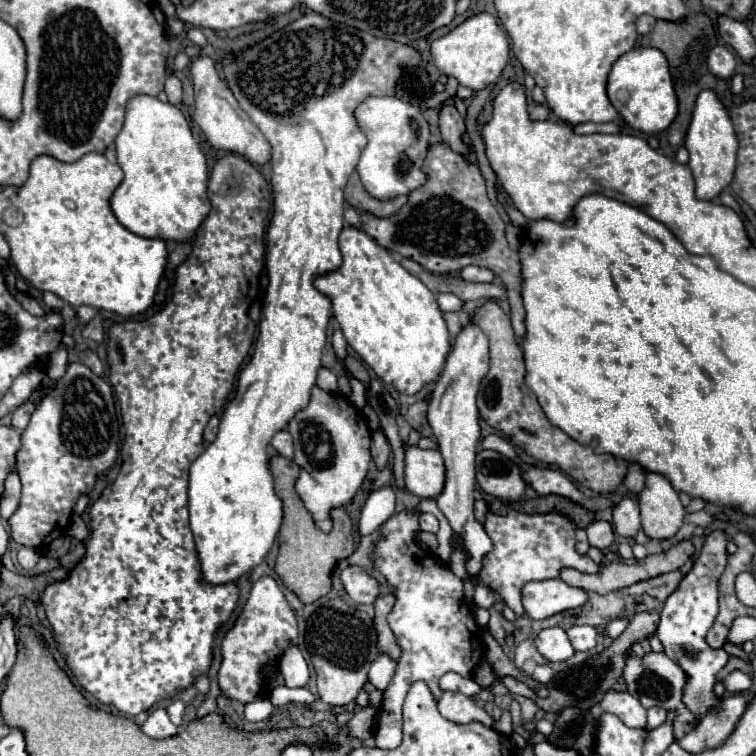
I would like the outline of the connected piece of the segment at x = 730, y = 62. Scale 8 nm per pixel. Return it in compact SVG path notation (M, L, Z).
M716 45L708 53L708 69L712 75L720 79L730 79L734 75L734 67L736 67L736 59L726 45Z

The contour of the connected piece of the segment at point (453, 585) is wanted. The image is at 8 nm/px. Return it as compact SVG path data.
M412 511L396 513L382 525L384 541L376 543L374 551L376 567L384 573L396 595L396 603L392 613L388 615L388 623L396 639L400 639L402 647L396 675L384 691L374 733L376 747L380 749L396 749L402 743L402 703L410 683L418 679L426 681L430 691L434 693L434 699L438 701L442 697L438 679L444 673L454 671L470 677L474 673L474 667L484 657L482 631L480 627L476 627L474 617L464 601L462 581L450 571L448 565L436 565L436 557L430 551L418 547L418 531L418 517Z

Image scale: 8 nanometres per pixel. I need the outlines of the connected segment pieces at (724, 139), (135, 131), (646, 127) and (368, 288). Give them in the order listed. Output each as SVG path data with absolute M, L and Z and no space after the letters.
M702 91L700 99L696 99L696 109L692 113L684 145L690 153L688 167L692 169L696 181L696 197L704 201L718 199L720 193L732 183L734 169L736 169L738 139L734 135L734 127L728 113L724 105L718 101L714 91Z
M150 95L132 97L126 105L124 127L116 137L116 155L124 171L124 181L110 199L116 219L140 237L176 243L192 241L210 213L206 197L208 167L182 111Z
M636 47L624 53L612 67L608 75L608 99L634 131L660 133L664 131L678 113L678 103L674 95L674 85L664 53L654 47Z
M358 227L342 229L340 253L342 265L330 273L318 275L314 279L314 287L332 301L332 313L338 319L348 345L376 371L376 375L402 393L418 393L424 383L430 383L440 375L450 353L448 329L442 319L442 311L436 305L434 293Z

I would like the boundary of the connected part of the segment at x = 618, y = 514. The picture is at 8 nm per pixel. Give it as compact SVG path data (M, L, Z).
M624 497L616 507L614 507L614 529L618 535L624 537L634 537L638 527L640 527L640 511L638 511L638 501Z

